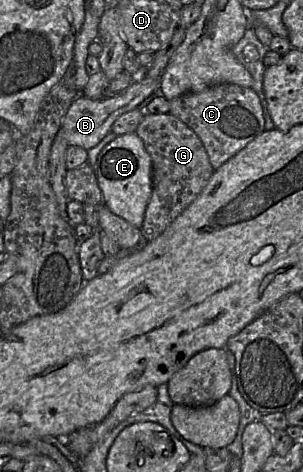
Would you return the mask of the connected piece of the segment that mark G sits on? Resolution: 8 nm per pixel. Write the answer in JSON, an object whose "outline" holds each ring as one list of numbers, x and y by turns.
{"outline":[[145,113,135,133,142,139,152,161,152,195,148,202,141,232,145,241,158,237,201,193,214,169,207,151,184,122,167,114]]}

